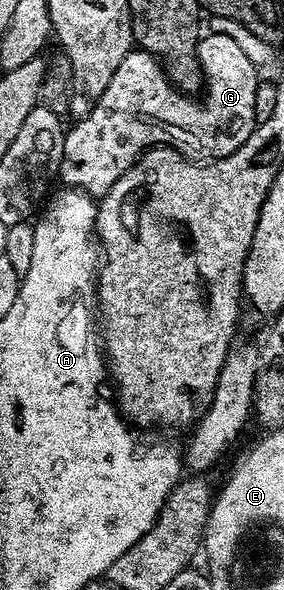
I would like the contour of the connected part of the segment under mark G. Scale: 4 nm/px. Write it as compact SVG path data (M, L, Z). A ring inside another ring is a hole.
M207 31L205 35L198 41L198 66L202 69L204 77L204 95L201 97L202 104L193 95L178 91L170 82L167 69L160 63L158 57L150 55L148 52L141 50L131 50L124 58L124 62L120 62L120 66L116 66L116 74L112 74L112 82L108 82L108 90L104 90L104 94L100 94L100 98L92 106L92 110L87 116L75 119L74 125L69 125L66 128L66 149L60 158L60 166L58 167L57 179L63 180L65 187L70 190L77 190L85 192L91 198L100 198L104 194L108 194L108 190L112 186L112 182L116 182L116 178L120 178L120 174L124 174L124 170L129 168L137 162L139 156L146 151L147 148L155 146L165 146L167 148L177 148L181 156L195 162L205 162L207 160L219 160L228 154L232 154L235 148L244 146L246 139L251 136L256 127L256 90L260 83L259 65L252 62L252 58L248 58L248 54L244 54L244 50L240 50L240 46L232 38L228 38L228 34L216 34L215 32ZM86 156L90 160L94 160L98 156L98 168L94 164L86 164Z

